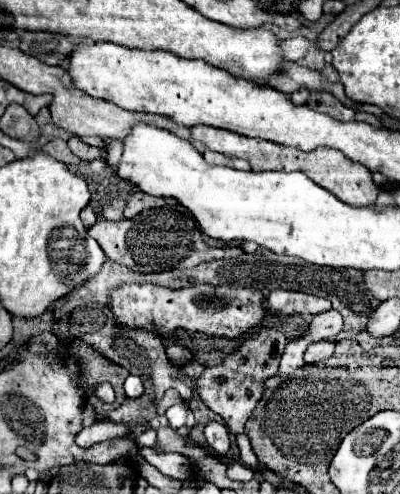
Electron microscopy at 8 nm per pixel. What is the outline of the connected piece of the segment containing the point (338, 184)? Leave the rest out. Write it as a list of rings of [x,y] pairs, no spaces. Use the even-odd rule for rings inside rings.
[[[243,137],[241,153],[243,155],[257,155],[257,157],[273,159],[273,169],[275,171],[301,171],[309,179],[313,179],[317,185],[321,185],[323,189],[333,193],[337,199],[343,199],[343,203],[353,205],[353,207],[369,207],[369,205],[375,203],[375,199],[379,195],[379,187],[373,183],[371,171],[361,163],[353,163],[349,157],[341,155],[341,151],[335,151],[335,149],[319,147],[315,151],[311,151],[311,153],[303,153],[299,149],[283,147],[283,145],[277,145],[277,143],[263,141],[263,139]]]

